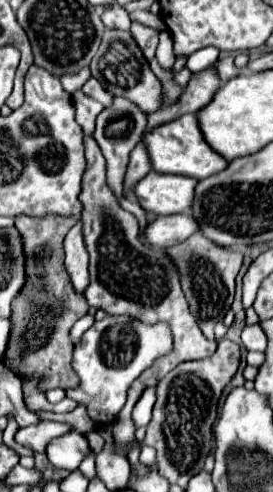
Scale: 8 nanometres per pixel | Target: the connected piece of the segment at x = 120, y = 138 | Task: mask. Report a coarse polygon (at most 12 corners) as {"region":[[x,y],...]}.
{"region":[[114,97],[96,119],[94,139],[108,185],[122,197],[128,155],[148,115]]}

